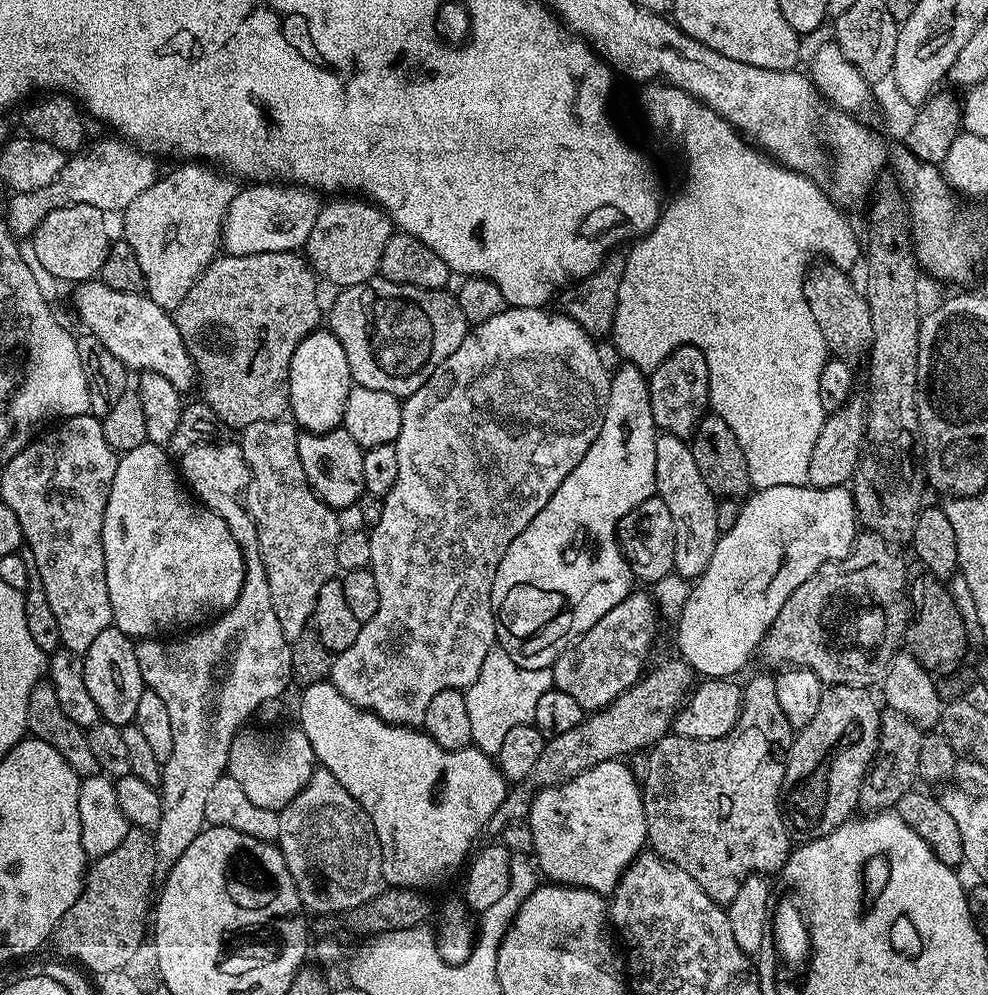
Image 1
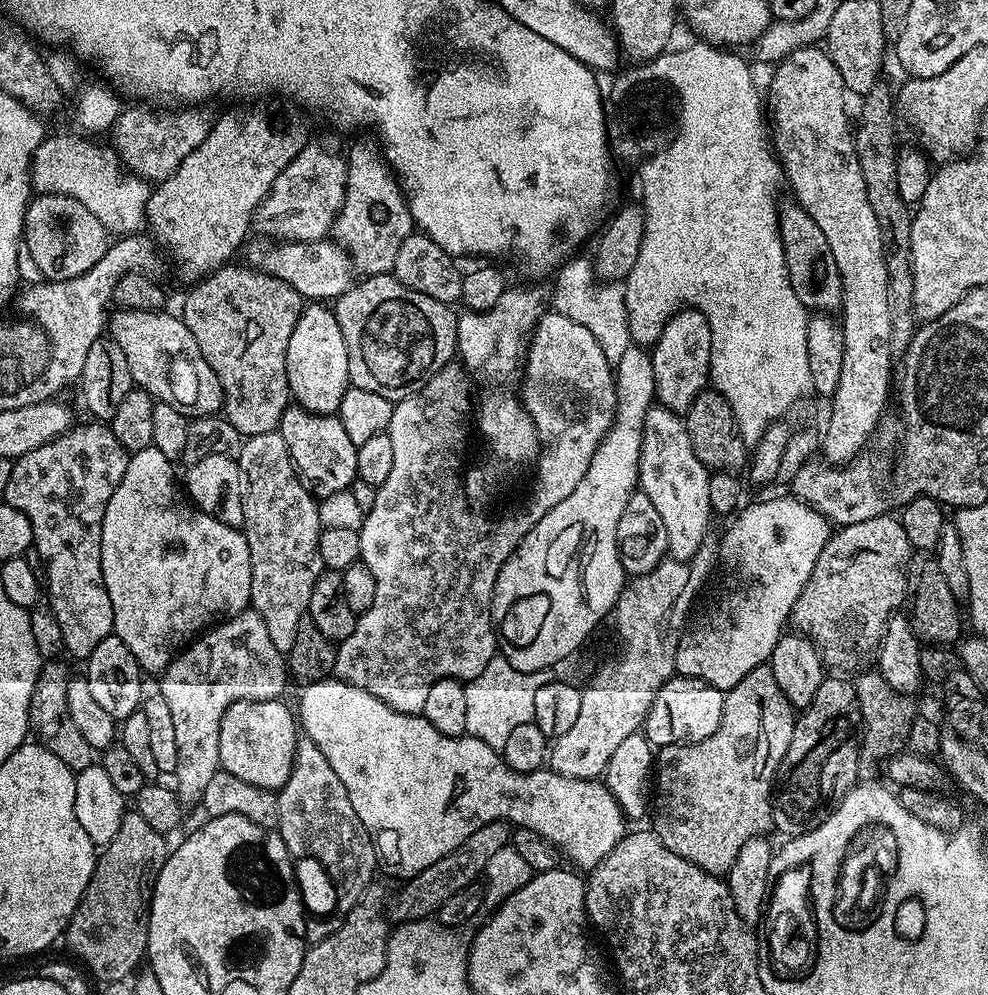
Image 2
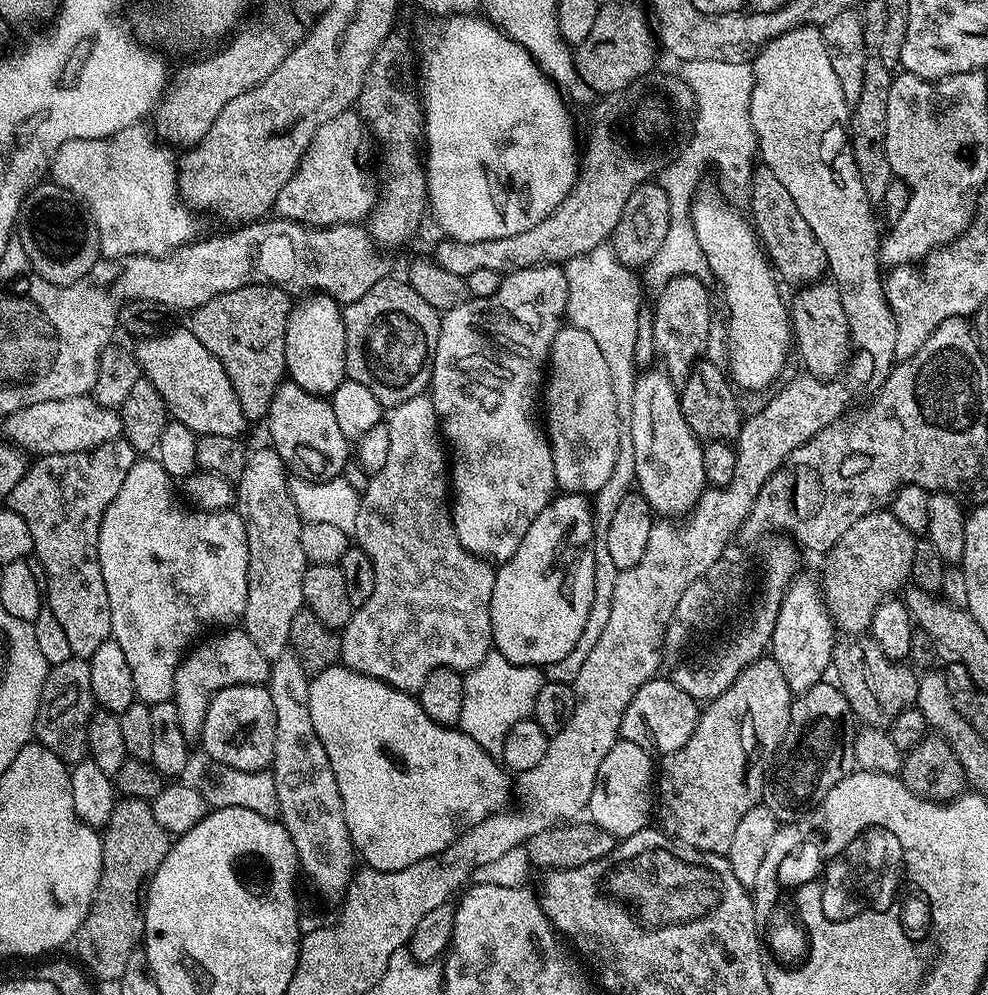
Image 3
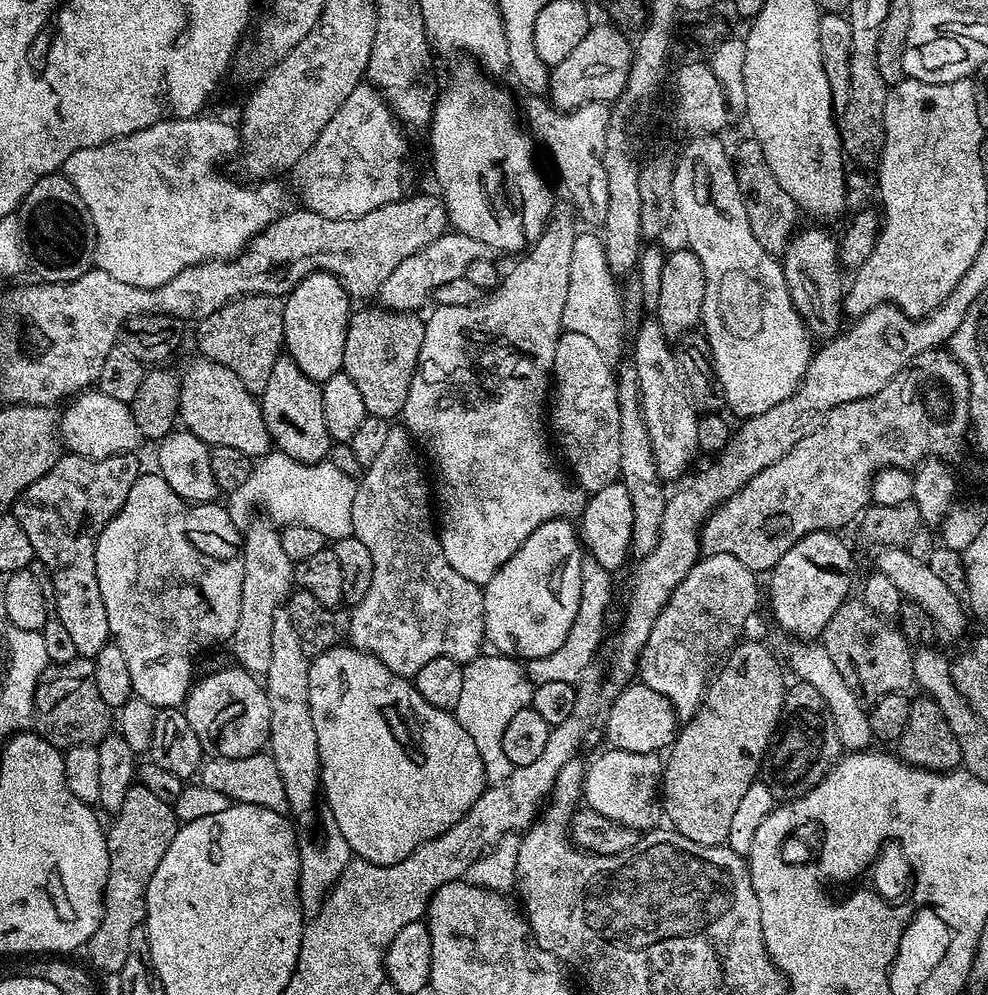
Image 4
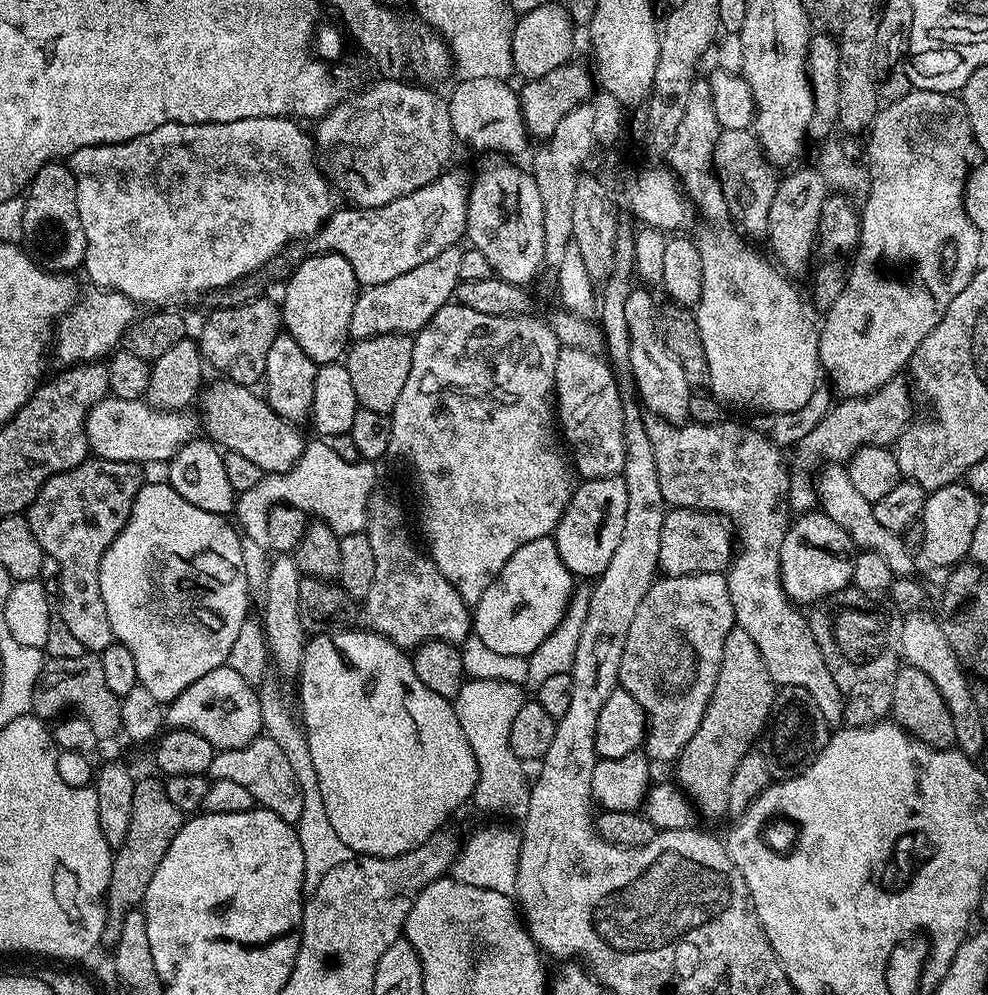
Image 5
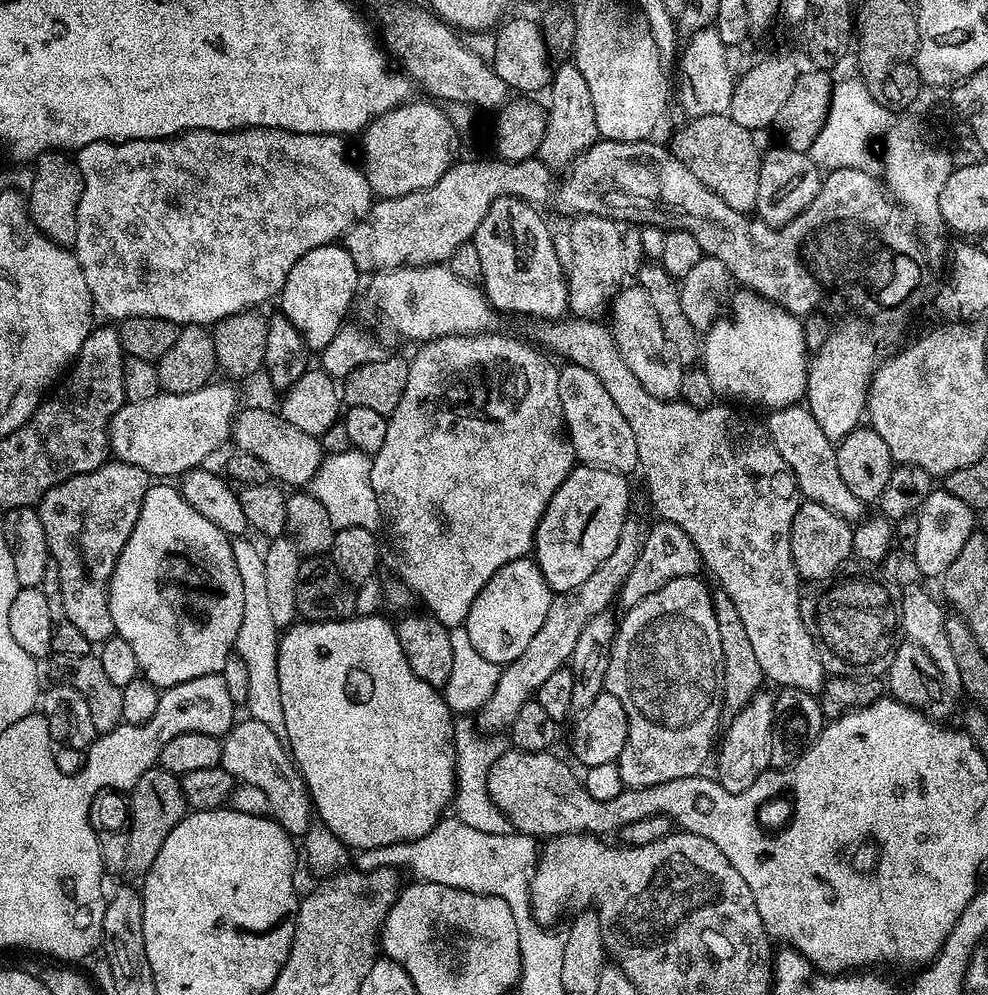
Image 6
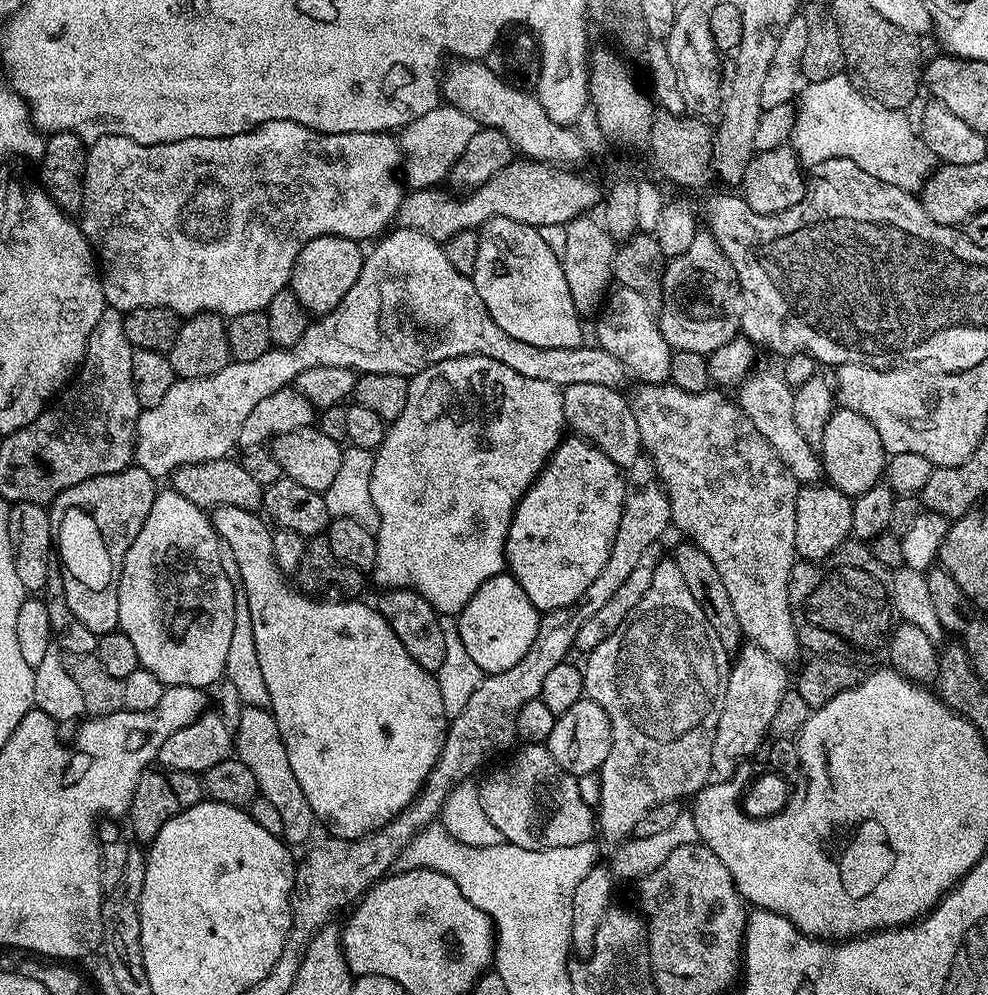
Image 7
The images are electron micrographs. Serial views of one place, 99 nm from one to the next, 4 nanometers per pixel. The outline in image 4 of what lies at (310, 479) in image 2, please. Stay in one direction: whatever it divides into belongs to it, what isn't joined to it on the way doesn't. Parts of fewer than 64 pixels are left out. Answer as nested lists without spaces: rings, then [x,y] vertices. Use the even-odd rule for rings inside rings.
[[[281,354],[274,362],[266,390],[258,393],[258,399],[266,430],[279,451],[306,464],[318,464],[329,459],[334,441],[326,428],[326,413],[322,411],[322,387],[298,370],[298,362]]]

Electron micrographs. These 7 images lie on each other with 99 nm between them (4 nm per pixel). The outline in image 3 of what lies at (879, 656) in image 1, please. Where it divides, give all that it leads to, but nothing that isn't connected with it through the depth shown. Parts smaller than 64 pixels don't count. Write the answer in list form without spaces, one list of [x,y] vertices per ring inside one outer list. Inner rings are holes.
[[[891,510],[871,512],[858,518],[858,522],[854,522],[854,526],[850,526],[850,530],[846,530],[842,538],[838,538],[836,545],[826,554],[825,560],[828,561],[824,564],[822,591],[824,603],[828,605],[828,613],[832,616],[832,622],[841,633],[867,633],[872,627],[874,614],[880,609],[881,604],[893,594],[899,593],[909,583],[916,553],[916,542],[917,537],[914,533],[906,530],[902,522],[898,522],[898,518],[894,518]]]

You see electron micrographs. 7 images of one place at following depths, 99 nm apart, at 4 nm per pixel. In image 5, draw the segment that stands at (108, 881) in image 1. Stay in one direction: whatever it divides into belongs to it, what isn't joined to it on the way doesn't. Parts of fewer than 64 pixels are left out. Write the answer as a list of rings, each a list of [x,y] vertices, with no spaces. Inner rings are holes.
[[[148,776],[137,779],[134,786],[134,806],[130,814],[130,828],[126,830],[126,842],[115,849],[112,858],[112,873],[108,883],[106,897],[106,919],[104,922],[103,943],[115,946],[118,934],[122,934],[122,922],[126,914],[139,909],[144,902],[146,886],[150,886],[150,878],[154,878],[154,870],[158,870],[158,862],[170,850],[170,842],[174,842],[174,834],[183,826],[186,816],[166,798],[163,779]]]

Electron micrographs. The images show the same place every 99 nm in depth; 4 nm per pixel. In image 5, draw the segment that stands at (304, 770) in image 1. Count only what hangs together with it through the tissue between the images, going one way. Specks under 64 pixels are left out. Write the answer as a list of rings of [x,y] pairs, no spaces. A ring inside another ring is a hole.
[[[230,667],[212,669],[172,699],[166,708],[166,724],[168,728],[185,728],[202,734],[214,750],[234,750],[261,735],[262,712],[257,689]]]

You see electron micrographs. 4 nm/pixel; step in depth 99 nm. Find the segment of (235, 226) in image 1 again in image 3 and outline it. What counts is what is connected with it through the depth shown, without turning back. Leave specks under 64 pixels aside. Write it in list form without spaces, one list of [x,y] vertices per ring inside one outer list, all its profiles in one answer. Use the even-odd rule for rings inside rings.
[[[349,110],[338,114],[338,118],[330,118],[326,126],[314,134],[314,142],[306,150],[298,170],[282,186],[282,194],[278,194],[275,215],[282,220],[293,220],[299,224],[309,224],[312,228],[329,228],[335,224],[355,224],[367,221],[372,212],[372,206],[376,203],[378,195],[378,180],[368,169],[368,151],[374,148],[374,141],[359,112]]]

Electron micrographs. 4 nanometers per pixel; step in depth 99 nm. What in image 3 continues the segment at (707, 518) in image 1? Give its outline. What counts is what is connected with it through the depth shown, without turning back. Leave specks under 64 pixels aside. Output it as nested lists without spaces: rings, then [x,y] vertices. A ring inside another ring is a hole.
[[[644,370],[636,377],[634,411],[631,416],[631,437],[634,446],[635,487],[646,498],[653,513],[687,514],[703,494],[702,441],[686,426],[682,418],[677,385],[663,370]]]

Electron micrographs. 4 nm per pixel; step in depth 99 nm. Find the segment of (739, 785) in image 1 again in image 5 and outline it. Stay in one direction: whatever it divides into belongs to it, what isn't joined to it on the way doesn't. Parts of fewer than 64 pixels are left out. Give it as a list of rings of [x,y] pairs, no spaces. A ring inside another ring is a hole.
[[[738,626],[726,634],[726,642],[722,650],[722,662],[718,666],[718,682],[714,682],[714,694],[710,694],[710,702],[706,706],[706,714],[702,714],[702,722],[698,722],[698,730],[694,730],[694,738],[686,744],[682,754],[674,762],[676,768],[675,783],[681,792],[687,794],[693,805],[700,808],[708,816],[724,816],[728,811],[728,791],[730,778],[734,778],[734,770],[738,770],[738,762],[753,747],[752,744],[761,739],[765,731],[768,717],[772,715],[774,698],[778,686],[770,678],[770,670],[766,670],[766,662],[762,662],[762,654],[758,654],[758,646],[754,646],[754,638],[746,634]]]

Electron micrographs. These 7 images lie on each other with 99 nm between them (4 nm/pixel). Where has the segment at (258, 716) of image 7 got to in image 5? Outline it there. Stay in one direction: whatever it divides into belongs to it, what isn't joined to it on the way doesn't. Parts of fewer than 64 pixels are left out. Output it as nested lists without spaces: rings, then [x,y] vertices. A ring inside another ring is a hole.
[[[265,734],[255,736],[249,744],[238,746],[234,750],[217,751],[212,757],[207,775],[212,780],[238,782],[244,789],[250,790],[259,807],[278,814],[278,818],[290,825],[295,825],[302,813],[302,793],[293,770],[290,770],[289,759],[282,754],[278,743]]]

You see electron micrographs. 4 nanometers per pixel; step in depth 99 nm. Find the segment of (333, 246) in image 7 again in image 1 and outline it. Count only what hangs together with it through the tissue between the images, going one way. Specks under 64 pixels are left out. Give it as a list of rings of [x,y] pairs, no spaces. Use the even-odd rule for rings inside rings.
[[[331,330],[311,332],[302,338],[302,342],[298,342],[294,358],[290,358],[288,375],[288,407],[297,429],[305,432],[333,432],[335,428],[341,427],[346,398],[350,398],[352,387],[354,385],[350,362],[346,362],[346,350],[342,350],[342,342],[338,342]]]

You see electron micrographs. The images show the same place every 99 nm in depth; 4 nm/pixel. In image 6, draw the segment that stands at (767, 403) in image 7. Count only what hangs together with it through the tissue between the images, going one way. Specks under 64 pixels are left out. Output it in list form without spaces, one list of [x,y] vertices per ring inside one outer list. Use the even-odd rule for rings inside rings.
[[[792,404],[788,408],[777,408],[767,413],[766,431],[774,442],[778,454],[782,454],[782,462],[790,466],[796,479],[799,495],[805,501],[826,506],[826,510],[834,510],[844,520],[856,522],[865,515],[865,501],[854,498],[853,492],[842,482],[842,474],[838,474],[838,458],[836,444],[822,434],[822,428],[807,407]]]

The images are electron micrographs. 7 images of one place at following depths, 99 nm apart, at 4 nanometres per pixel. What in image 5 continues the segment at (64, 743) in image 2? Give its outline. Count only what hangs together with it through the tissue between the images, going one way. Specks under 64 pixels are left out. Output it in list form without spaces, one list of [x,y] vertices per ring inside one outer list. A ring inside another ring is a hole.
[[[99,655],[49,659],[40,671],[32,695],[32,712],[41,720],[52,722],[69,710],[90,724],[90,730],[95,734],[97,741],[104,742],[120,732],[120,697],[114,694],[114,690],[110,690],[110,686],[106,686]]]

